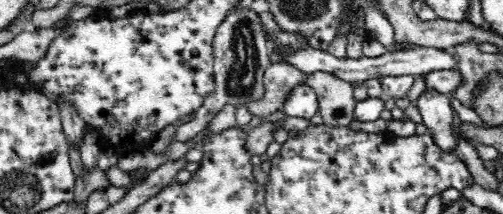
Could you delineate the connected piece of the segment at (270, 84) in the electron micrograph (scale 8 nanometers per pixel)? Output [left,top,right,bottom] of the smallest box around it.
[246,63,306,119]

